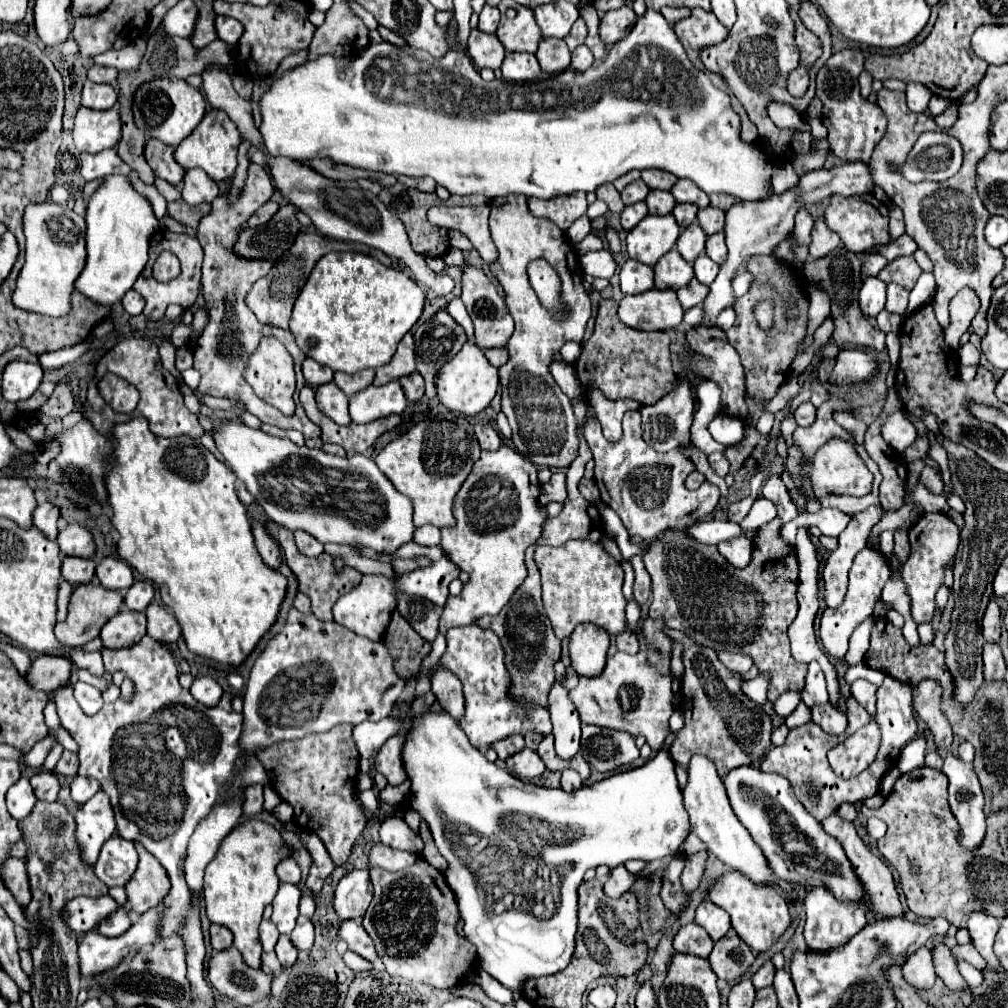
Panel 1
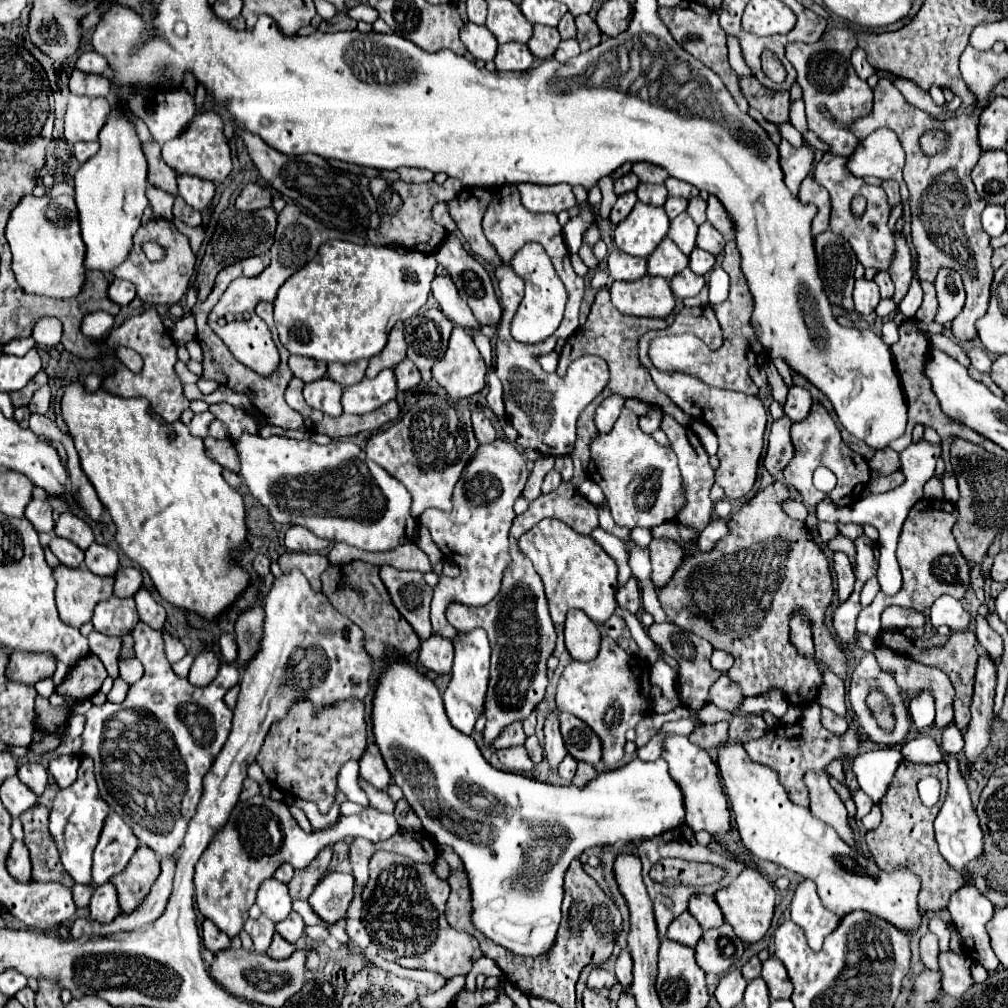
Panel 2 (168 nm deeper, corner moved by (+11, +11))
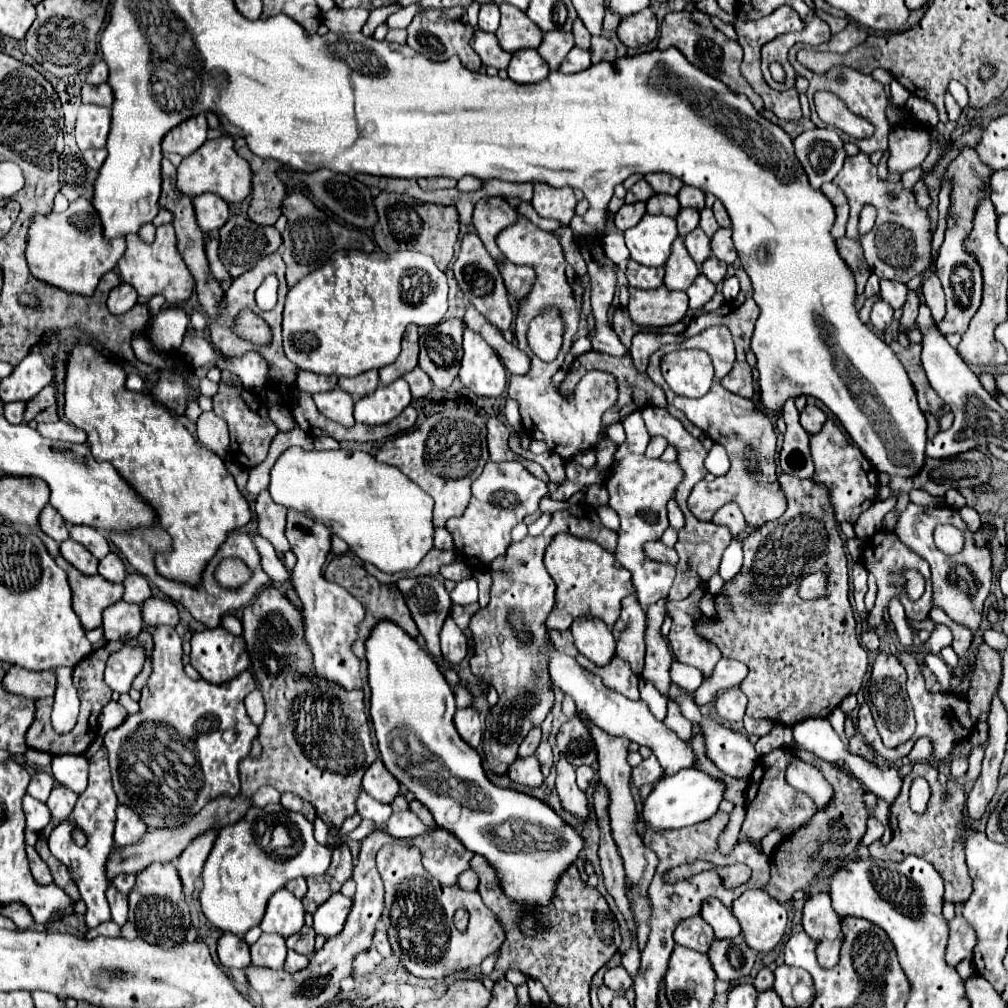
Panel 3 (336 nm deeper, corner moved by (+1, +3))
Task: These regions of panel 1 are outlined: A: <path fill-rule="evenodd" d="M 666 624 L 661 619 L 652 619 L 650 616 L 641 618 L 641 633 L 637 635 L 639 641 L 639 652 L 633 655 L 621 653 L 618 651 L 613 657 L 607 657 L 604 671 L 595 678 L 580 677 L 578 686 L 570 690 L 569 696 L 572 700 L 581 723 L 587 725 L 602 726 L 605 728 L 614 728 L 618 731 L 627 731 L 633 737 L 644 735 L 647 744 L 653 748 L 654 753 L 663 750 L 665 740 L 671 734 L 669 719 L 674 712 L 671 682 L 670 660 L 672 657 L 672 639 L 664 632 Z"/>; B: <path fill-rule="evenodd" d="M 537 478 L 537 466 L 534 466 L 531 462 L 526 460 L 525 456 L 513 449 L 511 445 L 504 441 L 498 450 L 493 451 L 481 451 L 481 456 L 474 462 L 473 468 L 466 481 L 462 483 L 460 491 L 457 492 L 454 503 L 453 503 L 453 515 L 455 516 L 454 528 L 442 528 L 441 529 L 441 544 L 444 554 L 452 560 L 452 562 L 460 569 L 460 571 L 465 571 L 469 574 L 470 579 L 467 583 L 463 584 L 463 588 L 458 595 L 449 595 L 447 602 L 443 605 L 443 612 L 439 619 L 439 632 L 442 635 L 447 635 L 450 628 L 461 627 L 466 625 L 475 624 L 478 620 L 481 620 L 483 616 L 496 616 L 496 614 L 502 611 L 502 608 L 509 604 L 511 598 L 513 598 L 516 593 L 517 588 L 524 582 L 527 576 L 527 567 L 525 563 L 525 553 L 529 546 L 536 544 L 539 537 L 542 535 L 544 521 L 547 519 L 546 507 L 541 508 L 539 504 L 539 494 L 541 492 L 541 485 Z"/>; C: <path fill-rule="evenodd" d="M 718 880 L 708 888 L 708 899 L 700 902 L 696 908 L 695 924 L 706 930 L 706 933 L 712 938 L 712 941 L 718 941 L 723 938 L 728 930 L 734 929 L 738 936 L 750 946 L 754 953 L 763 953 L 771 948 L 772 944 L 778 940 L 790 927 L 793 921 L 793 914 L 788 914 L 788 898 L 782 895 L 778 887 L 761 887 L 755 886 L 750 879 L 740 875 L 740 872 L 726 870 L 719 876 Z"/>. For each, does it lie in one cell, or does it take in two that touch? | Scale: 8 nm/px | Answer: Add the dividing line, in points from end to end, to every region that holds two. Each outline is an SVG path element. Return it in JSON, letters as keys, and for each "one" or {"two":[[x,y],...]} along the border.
{"A":"one","B":"one","C":{"two":[[708,899],[716,903],[729,916],[731,928]]}}

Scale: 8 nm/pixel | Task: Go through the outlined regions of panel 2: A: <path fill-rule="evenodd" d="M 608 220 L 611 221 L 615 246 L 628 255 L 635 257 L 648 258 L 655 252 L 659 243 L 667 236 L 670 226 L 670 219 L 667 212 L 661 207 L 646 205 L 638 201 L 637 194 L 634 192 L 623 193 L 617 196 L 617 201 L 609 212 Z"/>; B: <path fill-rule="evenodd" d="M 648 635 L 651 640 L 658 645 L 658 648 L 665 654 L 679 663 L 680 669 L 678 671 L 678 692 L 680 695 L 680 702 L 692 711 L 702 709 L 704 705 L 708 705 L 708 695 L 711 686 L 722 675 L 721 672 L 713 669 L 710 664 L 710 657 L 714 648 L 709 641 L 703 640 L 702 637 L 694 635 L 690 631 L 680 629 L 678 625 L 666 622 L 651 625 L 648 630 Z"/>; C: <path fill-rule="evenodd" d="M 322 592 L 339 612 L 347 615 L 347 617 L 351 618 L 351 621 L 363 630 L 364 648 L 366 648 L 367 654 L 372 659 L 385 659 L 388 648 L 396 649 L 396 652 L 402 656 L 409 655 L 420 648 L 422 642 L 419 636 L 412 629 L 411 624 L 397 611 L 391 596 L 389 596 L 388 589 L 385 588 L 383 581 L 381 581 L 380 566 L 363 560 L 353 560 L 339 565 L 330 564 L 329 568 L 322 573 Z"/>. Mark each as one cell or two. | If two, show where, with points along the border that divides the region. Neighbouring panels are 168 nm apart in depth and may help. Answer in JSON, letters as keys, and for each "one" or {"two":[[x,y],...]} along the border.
{"A":{"two":[[638,201],[628,214],[614,226]]},"B":"one","C":"one"}

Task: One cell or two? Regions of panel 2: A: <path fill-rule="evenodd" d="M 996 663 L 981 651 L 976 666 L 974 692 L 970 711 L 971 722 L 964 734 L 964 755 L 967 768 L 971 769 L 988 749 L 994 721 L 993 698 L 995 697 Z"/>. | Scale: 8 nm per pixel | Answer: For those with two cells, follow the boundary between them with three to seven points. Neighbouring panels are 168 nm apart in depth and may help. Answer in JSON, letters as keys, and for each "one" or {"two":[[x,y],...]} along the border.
{"A":"one"}

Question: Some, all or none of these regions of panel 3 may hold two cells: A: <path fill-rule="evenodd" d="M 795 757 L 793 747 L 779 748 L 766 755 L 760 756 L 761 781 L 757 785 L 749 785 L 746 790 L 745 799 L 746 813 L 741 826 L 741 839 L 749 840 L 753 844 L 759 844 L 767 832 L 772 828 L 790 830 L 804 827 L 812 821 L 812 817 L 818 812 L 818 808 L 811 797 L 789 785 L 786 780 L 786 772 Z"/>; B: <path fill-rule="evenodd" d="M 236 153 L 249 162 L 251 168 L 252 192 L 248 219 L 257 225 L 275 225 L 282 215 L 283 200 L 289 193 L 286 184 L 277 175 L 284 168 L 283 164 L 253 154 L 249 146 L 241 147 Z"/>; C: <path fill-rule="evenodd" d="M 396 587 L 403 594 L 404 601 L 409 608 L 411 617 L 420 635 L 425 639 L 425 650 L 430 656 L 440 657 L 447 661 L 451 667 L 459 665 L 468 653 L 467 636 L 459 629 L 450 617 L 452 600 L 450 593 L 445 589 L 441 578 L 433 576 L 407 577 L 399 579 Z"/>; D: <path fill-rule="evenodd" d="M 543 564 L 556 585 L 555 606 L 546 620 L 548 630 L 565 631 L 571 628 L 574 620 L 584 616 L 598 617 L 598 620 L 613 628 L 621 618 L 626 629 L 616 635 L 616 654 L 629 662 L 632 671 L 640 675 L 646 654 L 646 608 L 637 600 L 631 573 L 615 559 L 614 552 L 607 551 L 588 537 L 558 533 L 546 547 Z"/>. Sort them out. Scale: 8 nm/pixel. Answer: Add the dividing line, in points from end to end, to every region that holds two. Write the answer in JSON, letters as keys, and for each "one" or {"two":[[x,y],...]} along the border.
{"A":"one","B":"one","C":{"two":[[449,616],[443,621],[439,631],[441,655]]},"D":{"two":[[635,593],[629,593],[621,600],[620,617]]}}

